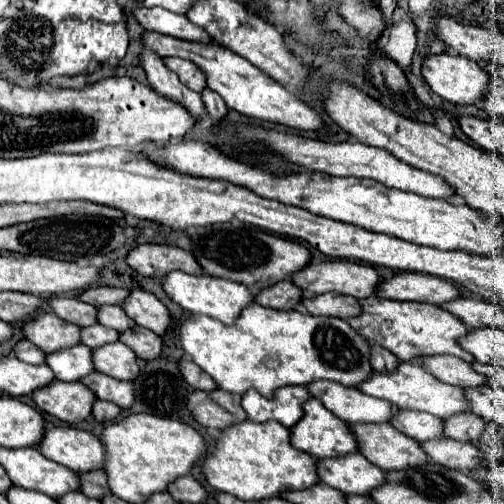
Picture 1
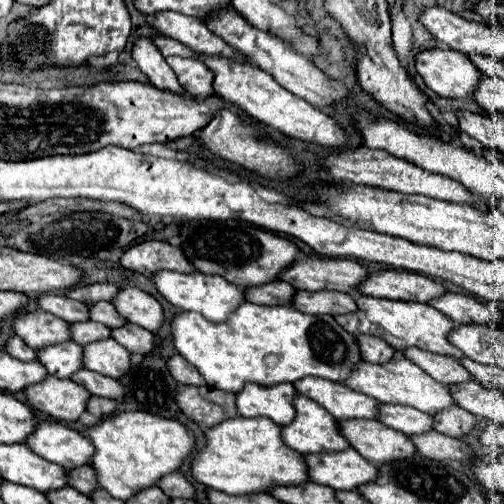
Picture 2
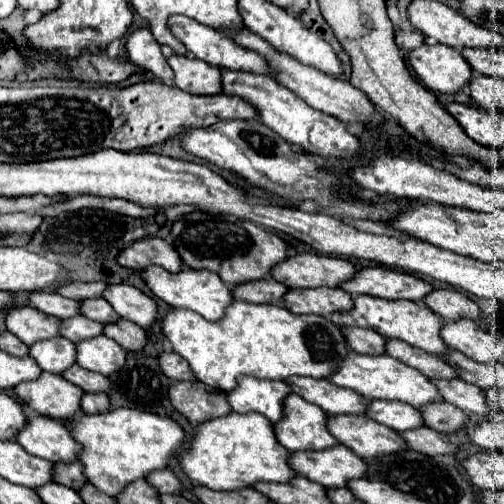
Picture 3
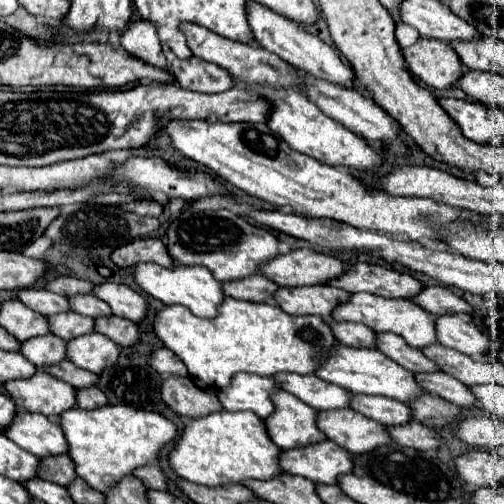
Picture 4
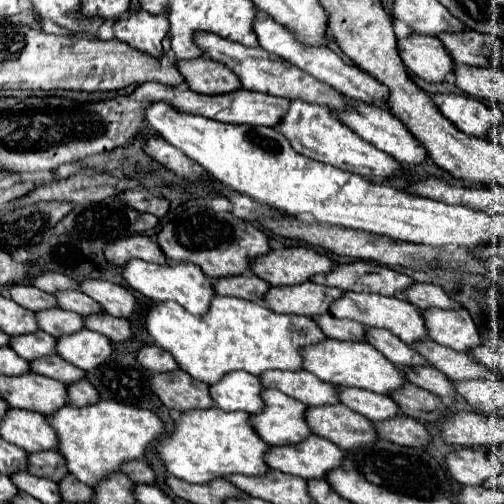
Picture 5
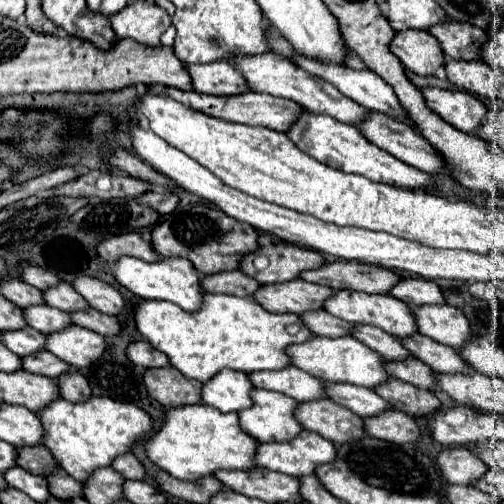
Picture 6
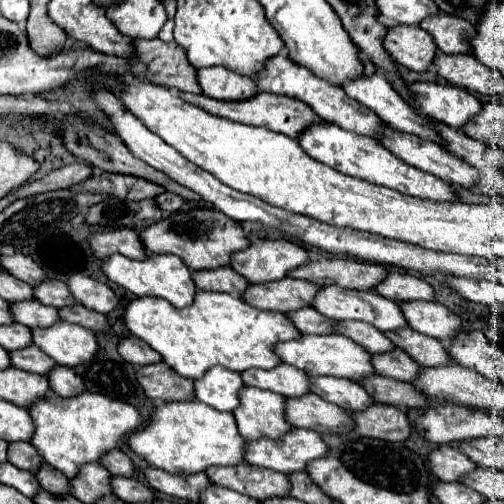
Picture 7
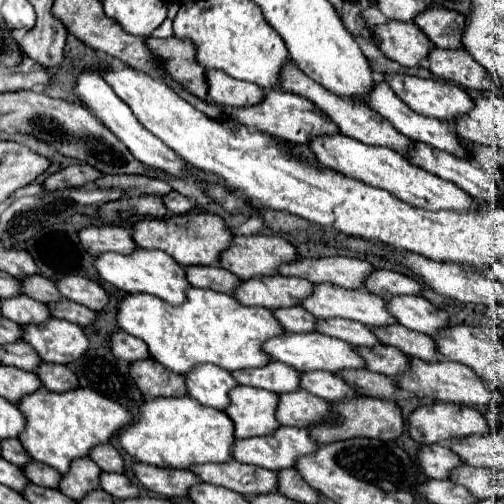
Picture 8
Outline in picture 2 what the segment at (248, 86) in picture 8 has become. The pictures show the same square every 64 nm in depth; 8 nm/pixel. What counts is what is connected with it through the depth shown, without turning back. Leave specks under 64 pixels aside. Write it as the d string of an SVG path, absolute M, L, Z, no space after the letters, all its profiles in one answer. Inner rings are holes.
M170 56L166 58L168 66L176 72L178 82L184 86L186 92L190 92L196 98L206 98L210 94L214 94L212 90L212 72L204 66L204 62L200 64L200 60L192 60L192 58L180 58L180 56Z

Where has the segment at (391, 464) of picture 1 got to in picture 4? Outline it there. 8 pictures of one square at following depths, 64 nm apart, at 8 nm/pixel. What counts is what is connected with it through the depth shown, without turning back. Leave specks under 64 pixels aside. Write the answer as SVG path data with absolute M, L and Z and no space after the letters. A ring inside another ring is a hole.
M350 408L320 412L318 428L328 436L328 440L352 454L364 454L392 444L392 436L388 434L386 426L368 420Z

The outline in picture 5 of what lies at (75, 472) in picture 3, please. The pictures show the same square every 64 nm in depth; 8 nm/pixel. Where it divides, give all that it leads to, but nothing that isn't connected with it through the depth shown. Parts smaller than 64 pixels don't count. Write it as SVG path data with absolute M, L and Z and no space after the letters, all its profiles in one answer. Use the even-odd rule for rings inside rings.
M38 452L28 456L28 472L60 482L60 478L68 474L68 468L60 452Z

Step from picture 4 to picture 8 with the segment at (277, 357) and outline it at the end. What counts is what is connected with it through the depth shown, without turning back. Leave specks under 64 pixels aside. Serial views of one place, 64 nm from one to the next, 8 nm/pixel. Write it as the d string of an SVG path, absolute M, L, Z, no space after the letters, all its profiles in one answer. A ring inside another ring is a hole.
M190 288L188 300L180 306L172 306L152 294L130 294L122 300L122 304L118 308L118 326L136 338L142 338L148 344L150 356L176 374L188 374L192 368L196 368L200 364L216 364L230 372L242 370L242 368L266 366L268 362L272 362L272 358L262 350L264 342L274 336L282 336L286 332L272 310L244 306L244 304L236 302L234 296L230 296L230 294L202 290L202 288Z

